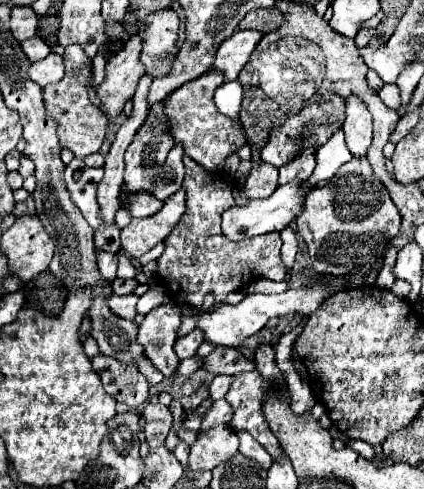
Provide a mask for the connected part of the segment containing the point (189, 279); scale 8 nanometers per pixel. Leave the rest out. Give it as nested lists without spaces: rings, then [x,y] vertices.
[[[183,158],[185,164],[185,200],[187,210],[173,228],[173,232],[165,238],[165,252],[157,260],[157,274],[163,278],[161,284],[169,288],[171,300],[175,304],[191,304],[201,308],[207,294],[213,294],[215,304],[221,304],[229,292],[245,288],[255,278],[267,280],[283,280],[287,270],[281,264],[281,238],[279,232],[269,232],[251,242],[231,242],[221,234],[221,212],[231,208],[233,182],[225,176],[225,172],[207,172],[197,166],[191,158]]]

